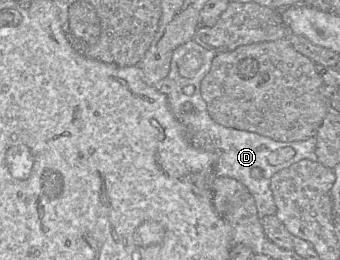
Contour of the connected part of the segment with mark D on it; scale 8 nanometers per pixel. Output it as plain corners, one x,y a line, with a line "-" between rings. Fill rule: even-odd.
193,40
182,44
173,52
167,77
155,87
167,96
171,112
184,125
192,144
197,148
217,154
215,174
236,179
249,189
255,199
258,216
261,219
266,215
276,214
276,206
270,188
271,177
300,160
317,161
317,139
314,136
303,141
280,142
257,133
227,128
216,123
211,118
201,95
201,82
210,71
216,55
215,51
206,49
-
282,148
294,149
295,155
280,165
271,165
269,163
270,154

